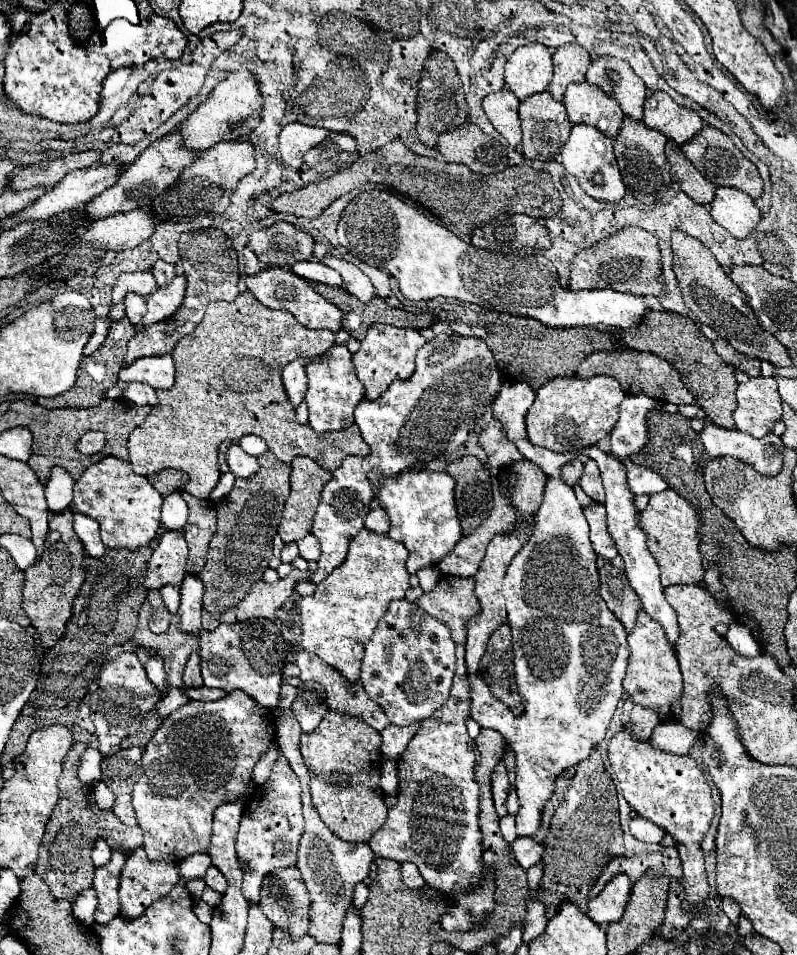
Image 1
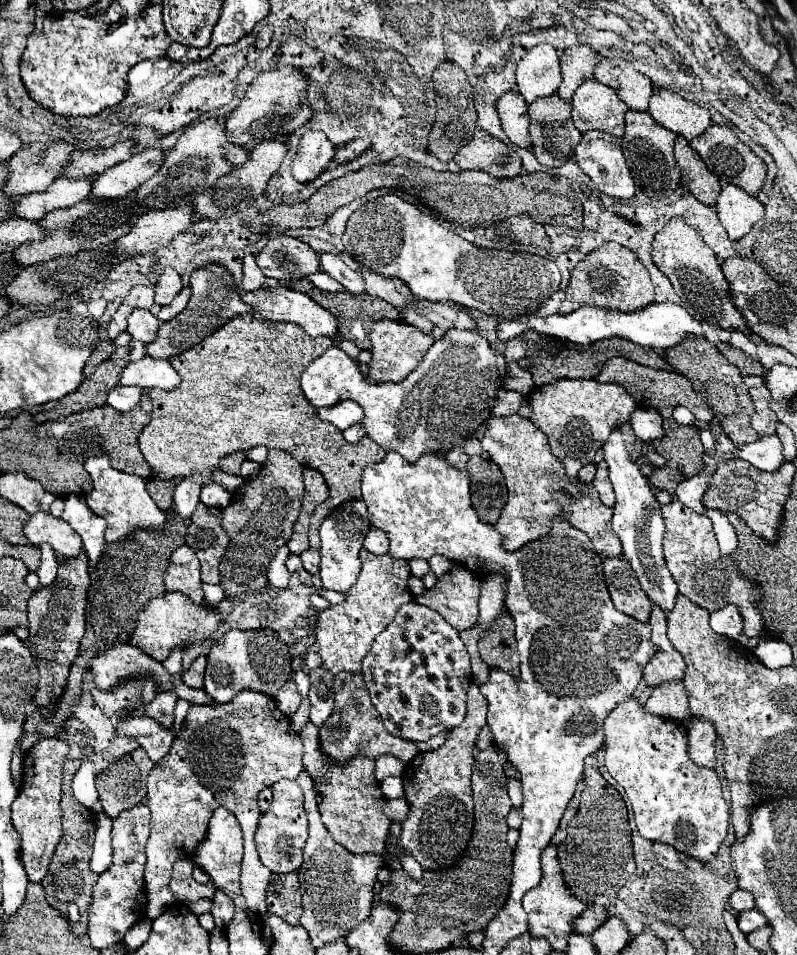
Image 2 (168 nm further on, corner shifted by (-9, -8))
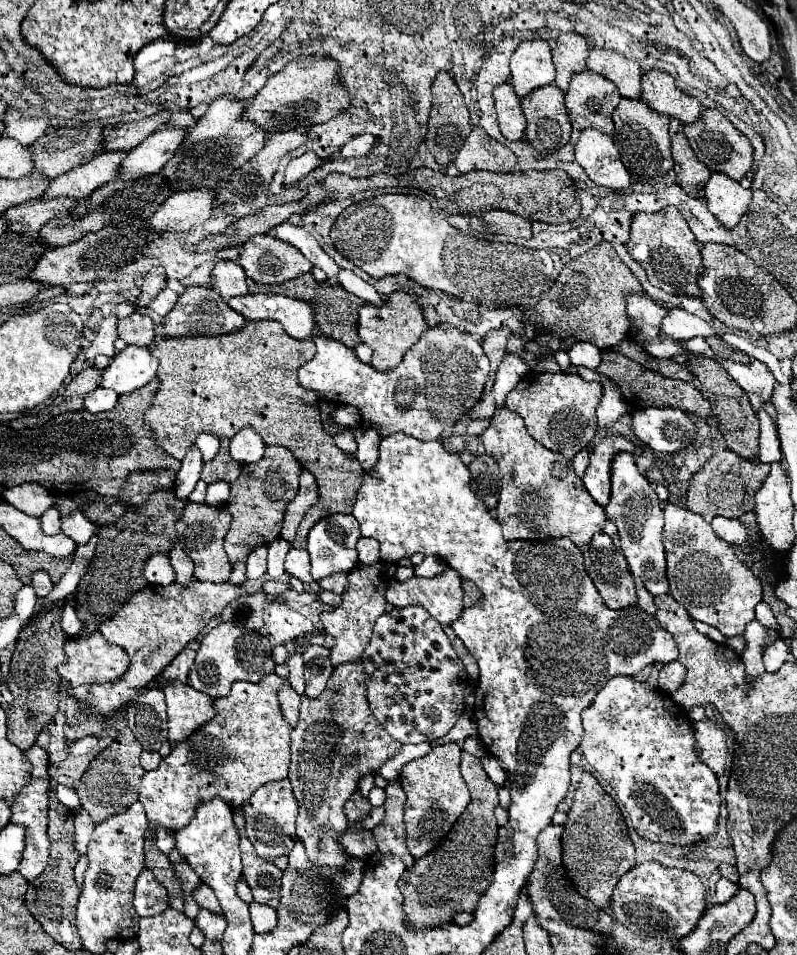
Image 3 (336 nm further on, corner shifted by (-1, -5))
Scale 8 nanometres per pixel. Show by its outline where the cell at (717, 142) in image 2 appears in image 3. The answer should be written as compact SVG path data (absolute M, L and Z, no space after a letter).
M703 109L701 117L697 123L693 125L685 125L685 137L689 139L697 159L701 163L705 163L711 171L715 173L725 173L727 177L741 181L753 167L753 147L749 143L749 139L737 131L727 117L723 117L717 109Z

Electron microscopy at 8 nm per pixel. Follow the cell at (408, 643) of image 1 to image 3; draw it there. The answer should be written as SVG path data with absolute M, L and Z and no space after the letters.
M395 607L389 613L383 613L373 627L373 637L363 651L363 667L365 667L365 685L367 685L367 701L371 713L383 725L383 729L397 739L399 743L423 743L443 737L455 721L461 717L465 709L465 689L467 689L467 673L463 663L459 661L449 637L437 619L433 619L423 607Z

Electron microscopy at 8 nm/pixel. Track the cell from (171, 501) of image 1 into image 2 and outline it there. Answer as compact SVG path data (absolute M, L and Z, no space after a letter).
M197 472L193 476L183 478L183 482L175 488L175 494L173 494L177 514L181 514L183 518L189 518L195 512L195 506L199 504L201 486L203 486L203 480L201 476L197 476Z

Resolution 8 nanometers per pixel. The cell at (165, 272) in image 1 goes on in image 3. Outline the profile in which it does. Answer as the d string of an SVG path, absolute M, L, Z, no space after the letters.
M155 267L143 281L141 285L141 295L139 295L139 307L147 307L163 289L167 287L167 277L163 267Z

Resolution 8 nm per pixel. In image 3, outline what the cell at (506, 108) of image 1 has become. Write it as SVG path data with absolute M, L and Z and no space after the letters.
M509 83L497 85L493 89L493 97L495 97L495 109L499 115L499 125L501 125L503 137L509 141L523 139L525 115L521 111L519 97L513 93L513 87Z

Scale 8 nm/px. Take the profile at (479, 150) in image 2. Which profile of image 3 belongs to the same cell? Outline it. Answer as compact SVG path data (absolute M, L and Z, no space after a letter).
M473 127L453 163L461 173L469 173L473 169L509 173L515 171L517 157L509 147L489 137L485 129Z

